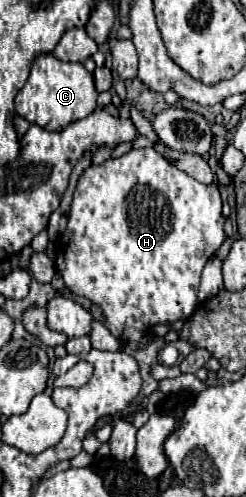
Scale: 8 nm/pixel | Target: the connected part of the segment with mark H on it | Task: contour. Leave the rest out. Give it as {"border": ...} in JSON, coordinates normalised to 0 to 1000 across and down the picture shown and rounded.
{"border":[[[622,298],[533,302],[476,322],[362,334],[337,346],[280,419],[272,463],[232,491],[224,535],[305,596],[337,596],[419,624],[419,652],[500,696],[573,704],[606,696],[598,680],[630,652],[760,644],[801,624],[809,555],[850,515],[915,483],[907,451],[898,394],[874,366],[801,366]]]}

